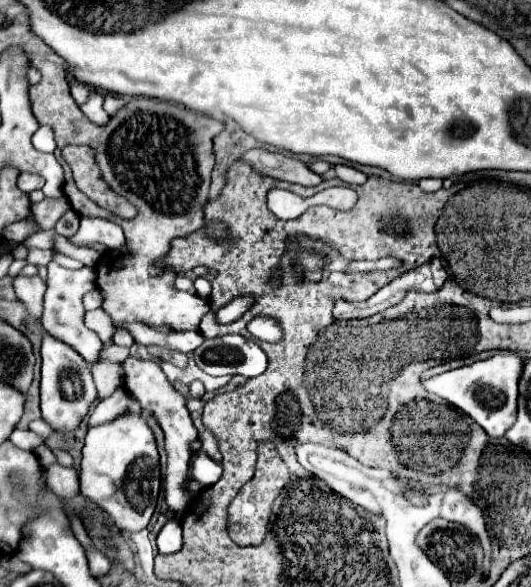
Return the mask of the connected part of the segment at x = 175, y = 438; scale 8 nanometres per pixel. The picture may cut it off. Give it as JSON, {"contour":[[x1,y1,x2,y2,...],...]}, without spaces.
{"contour":[[127,357,123,363,123,387,127,393,139,401,143,411,153,413,155,421,165,433,165,451,167,451,167,471,165,471,165,483,167,483,167,505,175,513,179,513,185,503,187,503,187,493,183,489,185,479,187,479,187,469,191,461,191,447,189,443,197,439,197,429,191,421,189,409,187,409,187,399,181,395,165,377,161,367,155,361,143,361,135,357]]}

